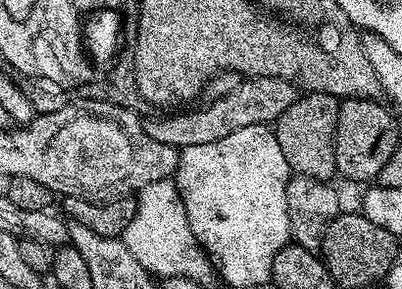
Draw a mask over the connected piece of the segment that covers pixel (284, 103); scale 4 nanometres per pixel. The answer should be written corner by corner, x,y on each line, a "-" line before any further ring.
253,76
240,83
244,84
238,85
233,92
218,97
204,109
196,108
193,112
176,110
171,114
156,114
160,116
154,117
153,120
145,119
146,134
177,150
186,146
202,146
202,142
218,142
218,138
226,138
226,134
242,130
242,126
271,125
280,117
282,110
287,110
296,101
298,95
297,85
282,78

